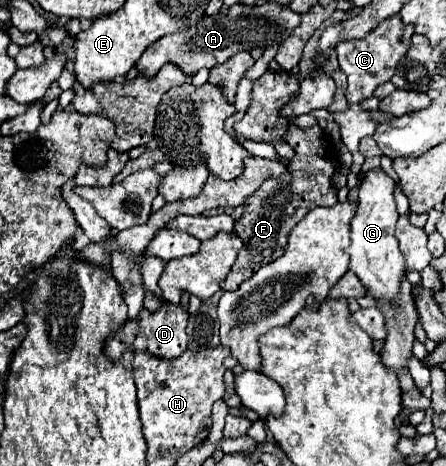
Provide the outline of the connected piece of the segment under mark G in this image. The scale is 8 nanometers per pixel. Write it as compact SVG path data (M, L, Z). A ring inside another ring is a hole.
M371 171L365 175L365 179L359 185L357 213L351 219L351 245L347 247L349 257L351 257L349 269L355 271L355 275L361 279L361 283L369 289L369 295L373 295L381 307L397 307L395 299L399 295L399 283L405 275L405 261L403 261L403 255L397 247L397 237L395 237L395 225L397 225L399 213L395 207L393 189L395 189L395 181L391 177L387 177L383 171Z

